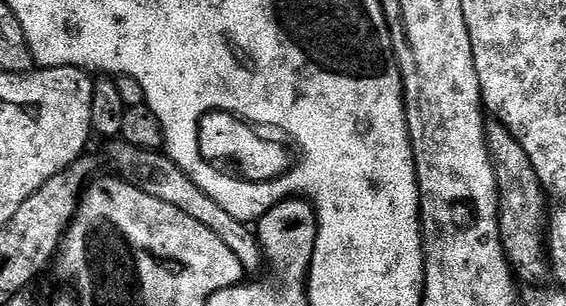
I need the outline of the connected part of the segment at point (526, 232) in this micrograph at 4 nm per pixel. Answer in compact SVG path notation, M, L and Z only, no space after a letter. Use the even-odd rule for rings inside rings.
M495 120L485 121L484 135L489 148L489 156L492 157L496 167L498 196L500 197L500 243L504 245L504 254L508 258L508 264L517 275L520 274L528 282L540 282L550 274L550 262L546 257L546 231L550 221L550 206L544 203L546 191L540 185L538 172L534 172L534 164L530 164L530 156L526 156L526 148L514 140L514 136L505 126Z

